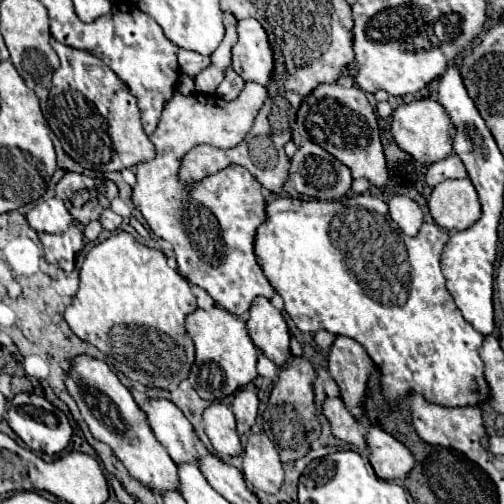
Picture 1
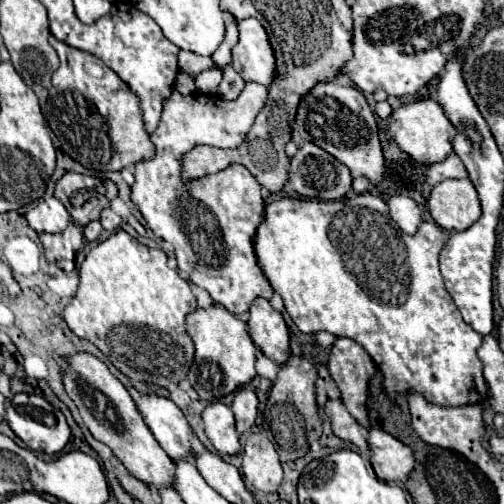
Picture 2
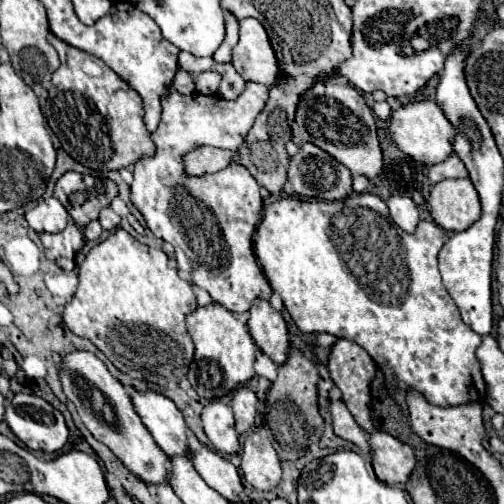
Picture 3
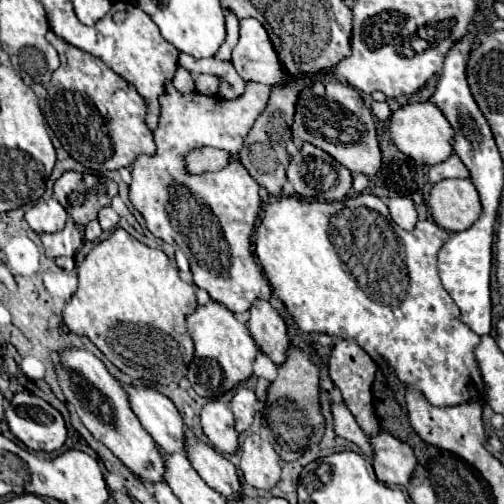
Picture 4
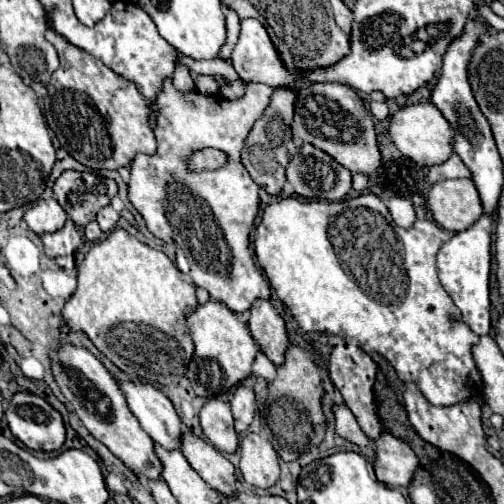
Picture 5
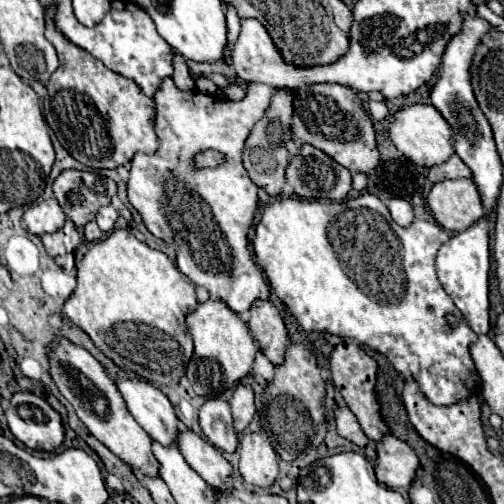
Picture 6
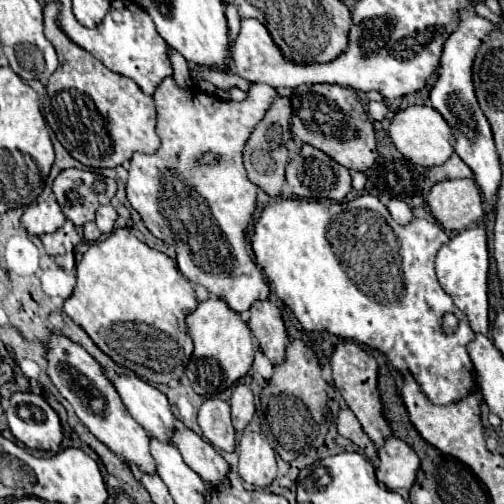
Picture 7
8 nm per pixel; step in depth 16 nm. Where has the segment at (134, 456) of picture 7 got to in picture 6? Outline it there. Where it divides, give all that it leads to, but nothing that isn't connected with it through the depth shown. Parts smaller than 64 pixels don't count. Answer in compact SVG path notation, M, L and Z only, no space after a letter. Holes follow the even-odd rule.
M62 338L50 354L50 374L62 396L74 406L78 418L96 440L108 446L132 470L140 468L144 476L160 476L160 464L156 464L156 456L152 456L152 438L140 428L140 424L136 424L136 418L128 412L116 382L88 350Z

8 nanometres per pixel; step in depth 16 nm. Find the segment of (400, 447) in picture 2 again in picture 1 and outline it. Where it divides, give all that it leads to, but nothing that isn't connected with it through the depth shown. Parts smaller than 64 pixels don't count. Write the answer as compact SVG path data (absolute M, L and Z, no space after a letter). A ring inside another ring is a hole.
M366 426L368 460L382 480L404 480L412 470L410 450L378 426Z

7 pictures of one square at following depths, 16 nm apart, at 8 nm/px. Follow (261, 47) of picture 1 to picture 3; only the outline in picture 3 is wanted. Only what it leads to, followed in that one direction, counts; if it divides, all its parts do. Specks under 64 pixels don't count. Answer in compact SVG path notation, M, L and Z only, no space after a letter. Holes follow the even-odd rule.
M244 18L238 24L240 24L240 40L232 50L234 70L246 82L258 82L258 84L264 84L264 86L274 84L278 80L278 64L276 64L276 56L274 56L274 50L270 46L270 40L268 40L264 26L256 18Z

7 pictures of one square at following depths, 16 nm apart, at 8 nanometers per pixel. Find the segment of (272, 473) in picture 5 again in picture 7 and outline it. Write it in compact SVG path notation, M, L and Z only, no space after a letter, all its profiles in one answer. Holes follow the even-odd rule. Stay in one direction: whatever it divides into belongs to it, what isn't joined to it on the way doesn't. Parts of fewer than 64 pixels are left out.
M244 432L238 442L238 452L240 452L238 464L240 476L248 484L268 488L278 474L276 452L272 444L258 432Z

